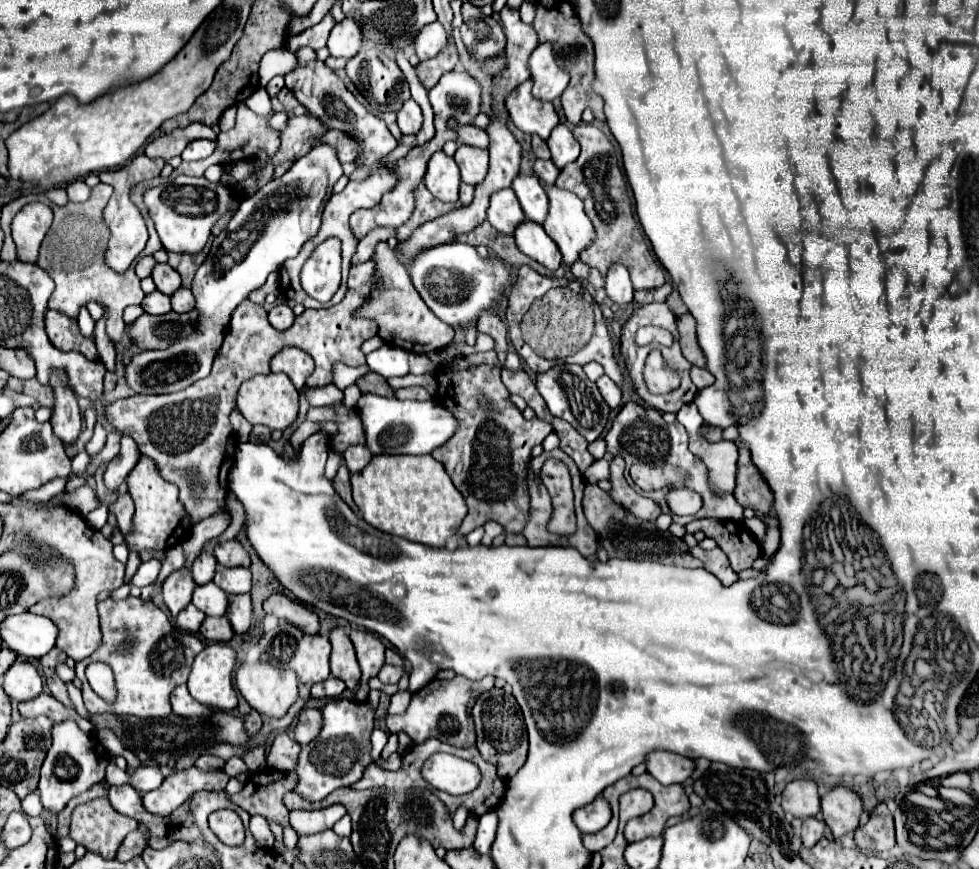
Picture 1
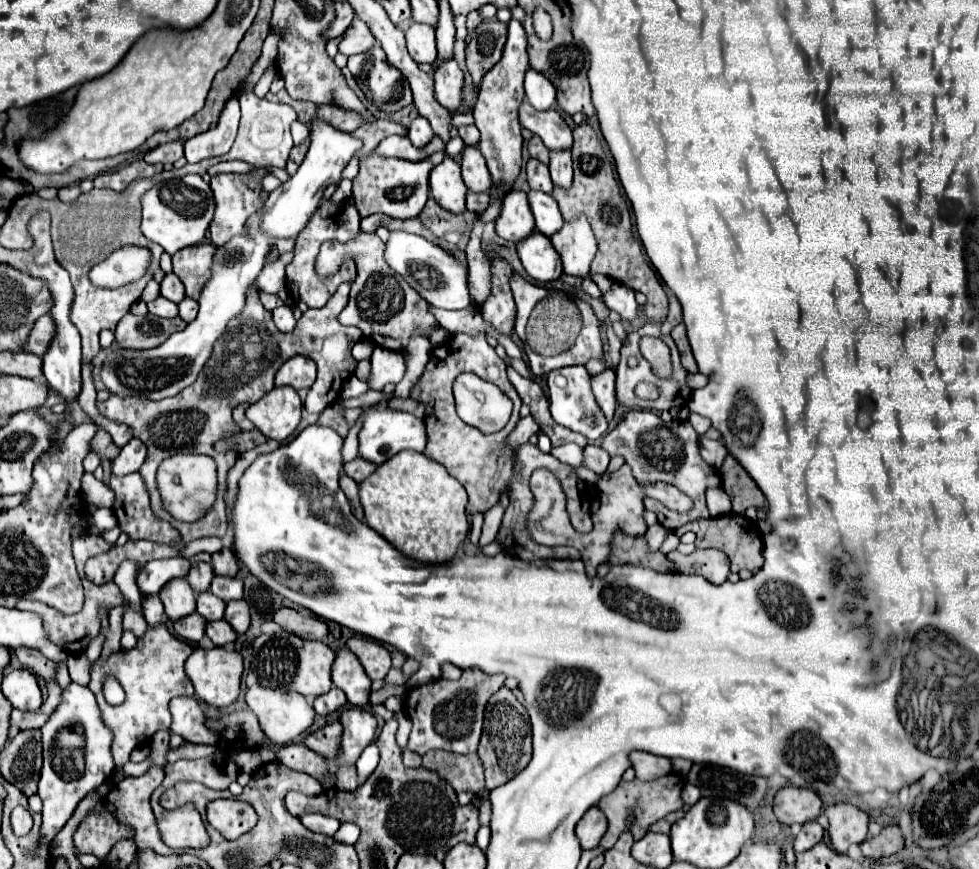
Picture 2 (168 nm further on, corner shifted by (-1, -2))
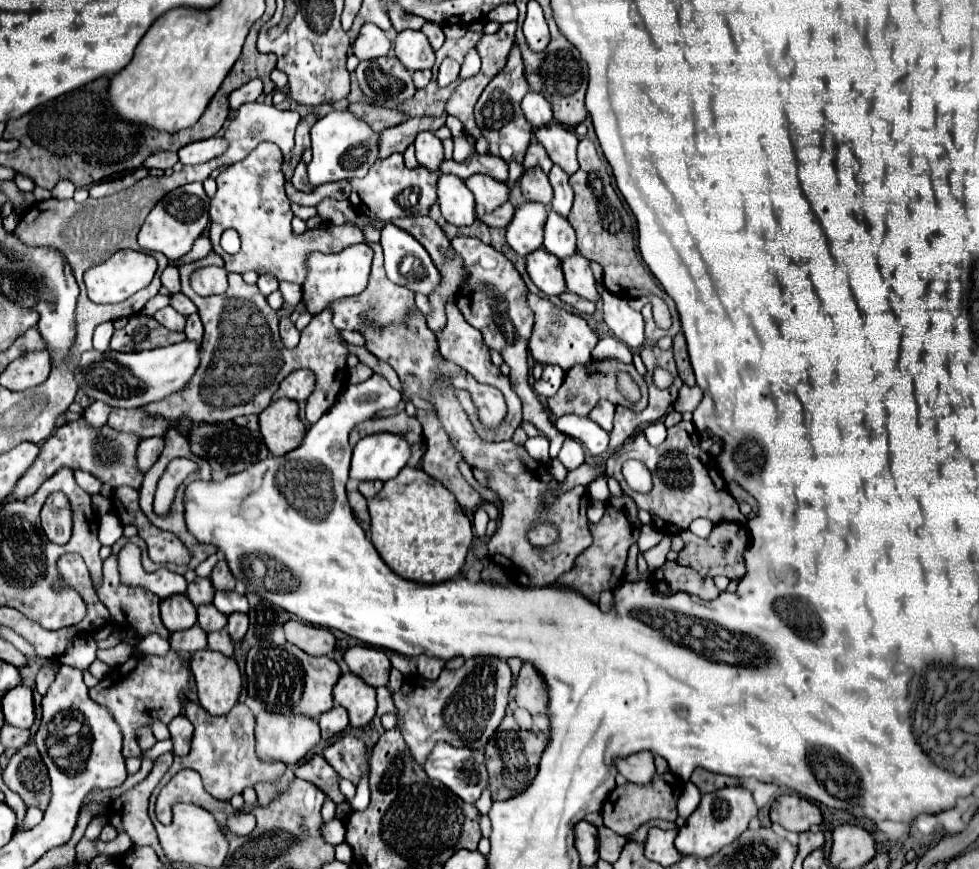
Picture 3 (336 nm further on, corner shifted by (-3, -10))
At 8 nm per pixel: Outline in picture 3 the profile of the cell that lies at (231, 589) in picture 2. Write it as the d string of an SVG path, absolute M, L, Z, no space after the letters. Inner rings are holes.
M217 590L215 592L215 600L213 600L215 608L221 610L223 614L233 614L233 612L249 612L249 604L247 598L235 590Z

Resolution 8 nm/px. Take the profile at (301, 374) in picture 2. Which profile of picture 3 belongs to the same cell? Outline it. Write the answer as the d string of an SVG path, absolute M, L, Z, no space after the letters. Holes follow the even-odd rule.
M295 370L281 382L279 390L273 394L273 400L283 398L283 396L297 402L307 400L309 394L313 392L313 386L315 386L315 374L311 370Z

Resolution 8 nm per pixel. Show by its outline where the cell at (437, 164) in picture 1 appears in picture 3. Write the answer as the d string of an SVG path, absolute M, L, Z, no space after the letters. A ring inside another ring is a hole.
M441 174L437 196L443 218L455 226L471 226L475 222L475 200L465 182L453 174Z

